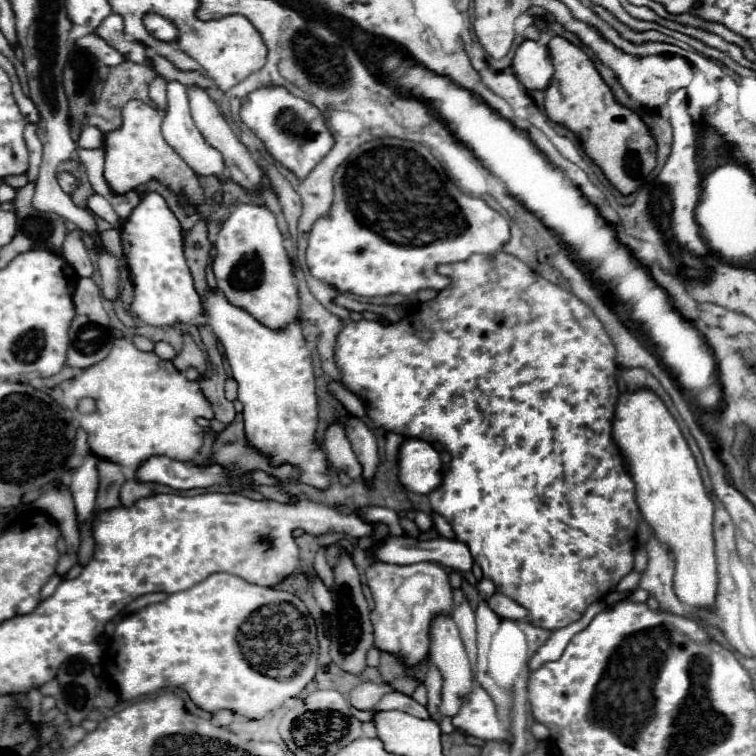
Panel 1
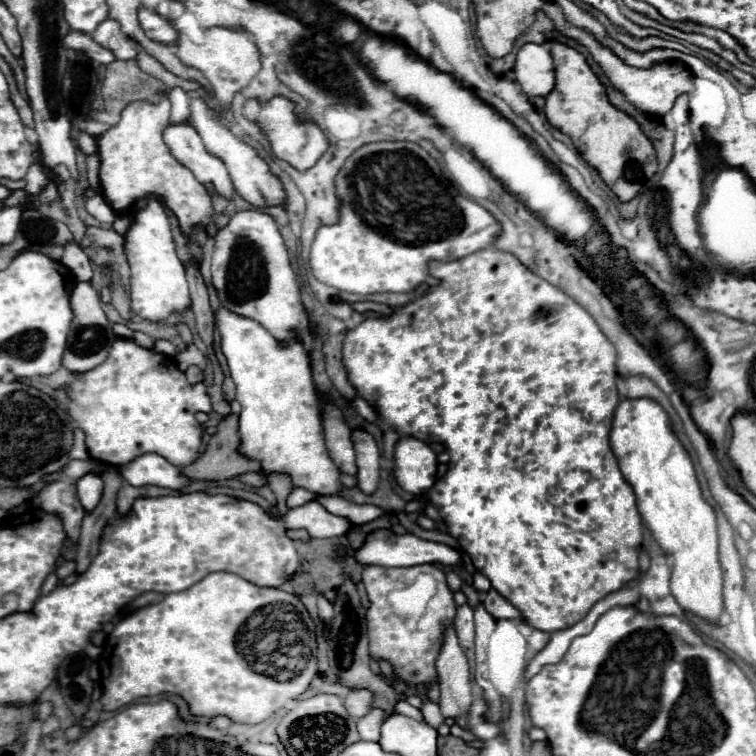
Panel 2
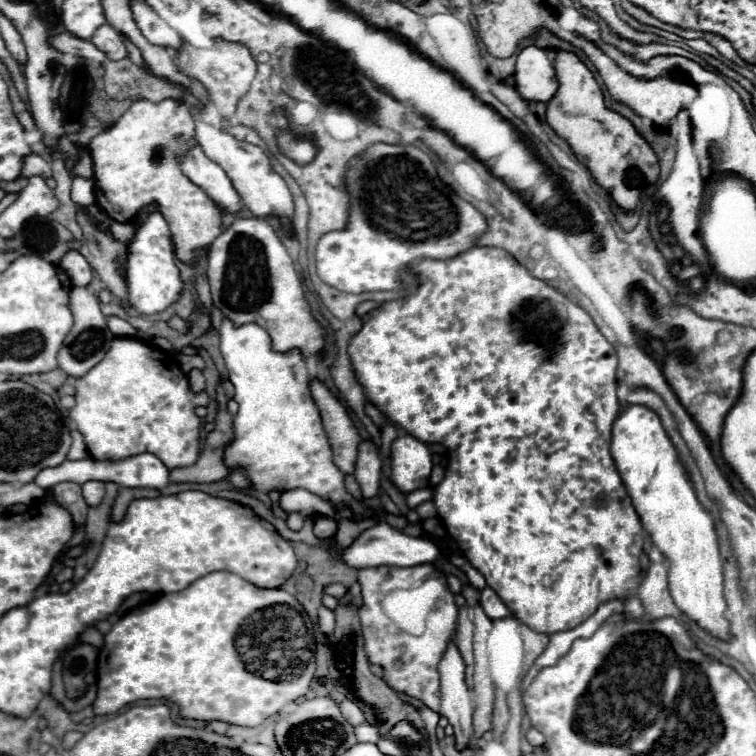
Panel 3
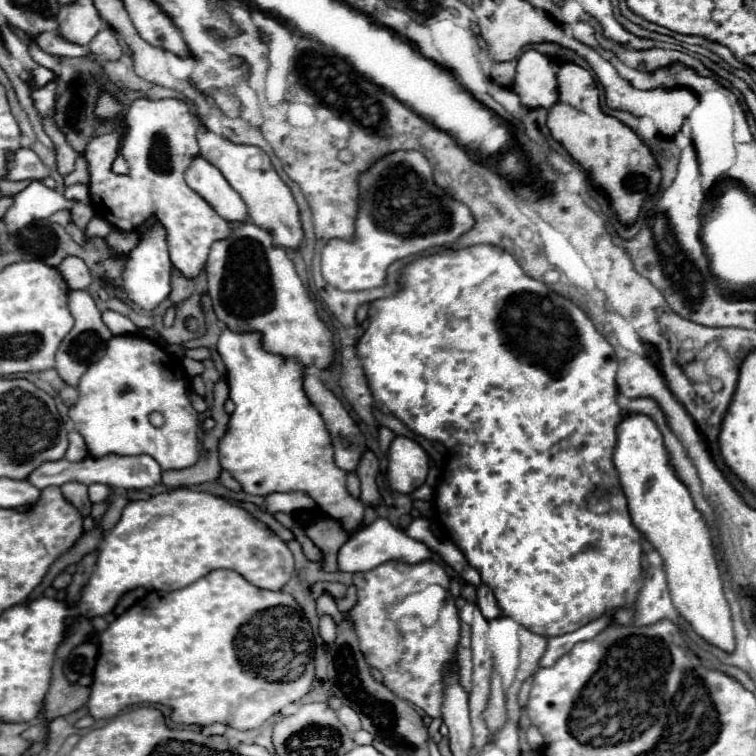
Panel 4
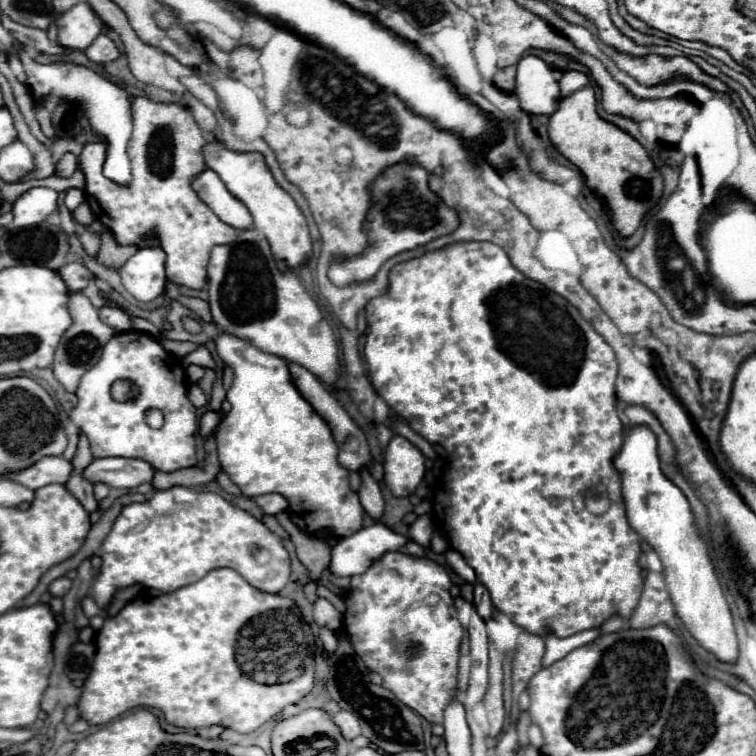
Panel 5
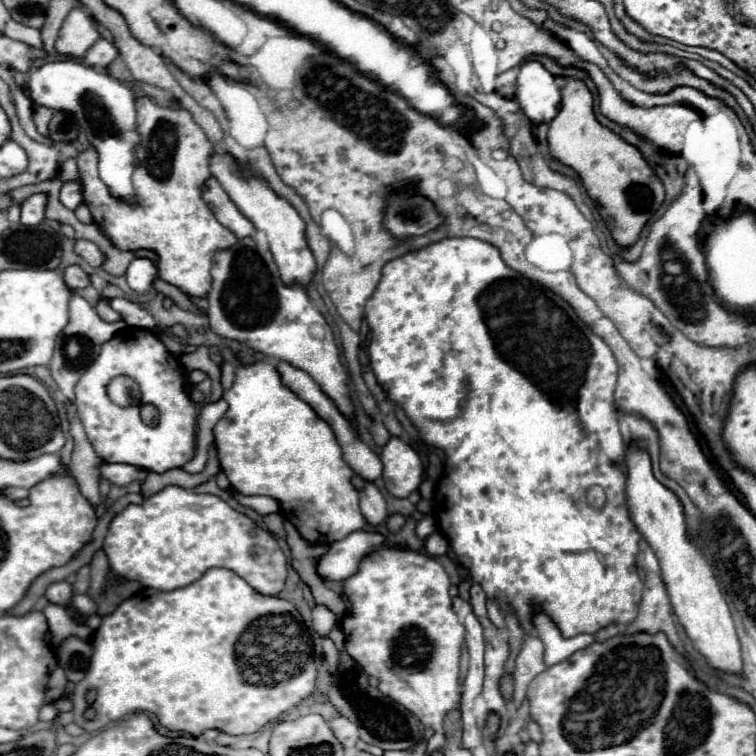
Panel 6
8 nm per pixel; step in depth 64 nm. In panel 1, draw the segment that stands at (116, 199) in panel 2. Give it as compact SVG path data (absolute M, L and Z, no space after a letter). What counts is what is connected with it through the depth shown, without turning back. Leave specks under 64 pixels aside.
M130 100L122 110L124 124L118 130L106 134L104 138L104 152L106 152L104 176L112 186L112 190L118 194L136 190L140 184L146 184L150 182L150 178L156 178L168 184L174 192L178 192L182 200L188 200L190 204L200 204L204 200L204 190L200 188L196 174L162 138L160 132L162 118L164 108L146 106L142 100Z

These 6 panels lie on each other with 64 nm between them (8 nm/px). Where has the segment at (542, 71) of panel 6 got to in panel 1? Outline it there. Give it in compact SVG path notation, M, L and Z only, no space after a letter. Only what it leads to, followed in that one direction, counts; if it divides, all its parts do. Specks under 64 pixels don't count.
M524 40L514 54L512 70L528 90L544 90L554 74L548 46Z

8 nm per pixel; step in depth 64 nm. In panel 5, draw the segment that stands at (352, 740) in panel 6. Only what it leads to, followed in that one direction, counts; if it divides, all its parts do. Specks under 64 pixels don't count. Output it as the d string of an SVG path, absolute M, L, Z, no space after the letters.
M336 712L334 714L334 722L340 726L340 730L342 730L342 734L348 738L348 740L352 740L352 738L356 738L358 734L360 734L360 728L358 728L358 718L352 714L352 712Z

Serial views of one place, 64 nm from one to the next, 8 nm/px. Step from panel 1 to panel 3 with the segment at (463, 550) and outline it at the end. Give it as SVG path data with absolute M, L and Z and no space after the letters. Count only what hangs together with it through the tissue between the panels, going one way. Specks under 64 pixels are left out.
M382 518L376 526L362 532L358 536L358 540L350 548L346 548L346 552L344 552L344 562L352 568L372 568L372 566L398 566L398 568L404 568L404 566L432 564L438 558L448 558L448 556L436 542L426 540L426 538L418 538L418 536L408 536L400 530L394 530Z

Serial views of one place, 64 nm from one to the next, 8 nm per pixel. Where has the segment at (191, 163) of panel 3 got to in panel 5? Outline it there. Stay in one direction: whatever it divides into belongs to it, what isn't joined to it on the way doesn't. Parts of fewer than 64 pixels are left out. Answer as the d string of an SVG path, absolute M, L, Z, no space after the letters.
M206 168L198 176L194 176L192 188L222 222L238 230L246 230L252 226L252 216L246 210L246 206L234 194L230 194L226 184L220 180L220 176L214 170Z

